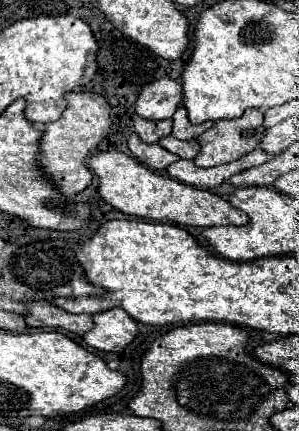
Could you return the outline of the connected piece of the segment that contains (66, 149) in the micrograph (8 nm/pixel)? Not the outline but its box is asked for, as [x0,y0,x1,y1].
[41,92,111,196]

